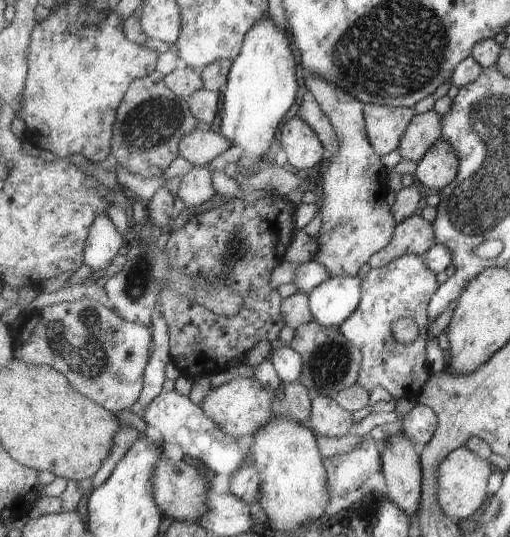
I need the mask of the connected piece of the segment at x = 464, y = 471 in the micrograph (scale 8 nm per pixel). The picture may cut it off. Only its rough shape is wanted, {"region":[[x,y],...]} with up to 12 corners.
{"region":[[466,446],[441,463],[443,510],[468,519],[488,499],[492,463]]}

